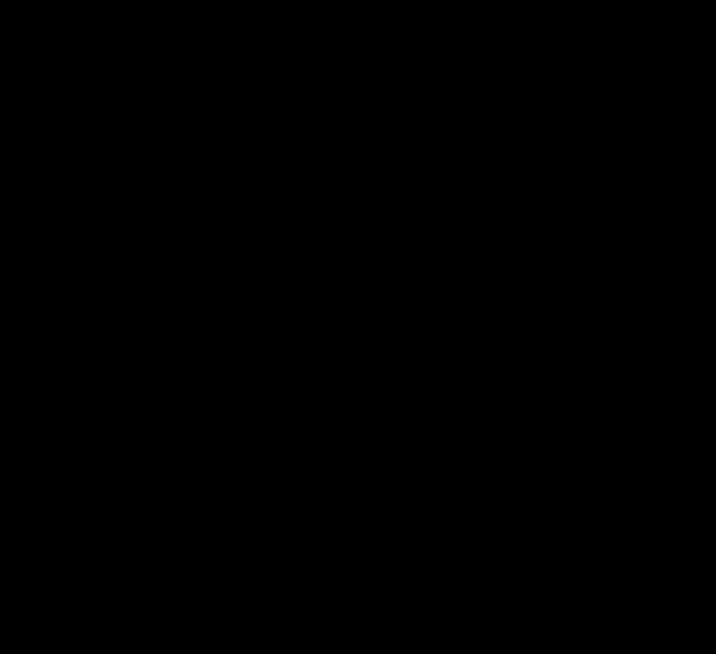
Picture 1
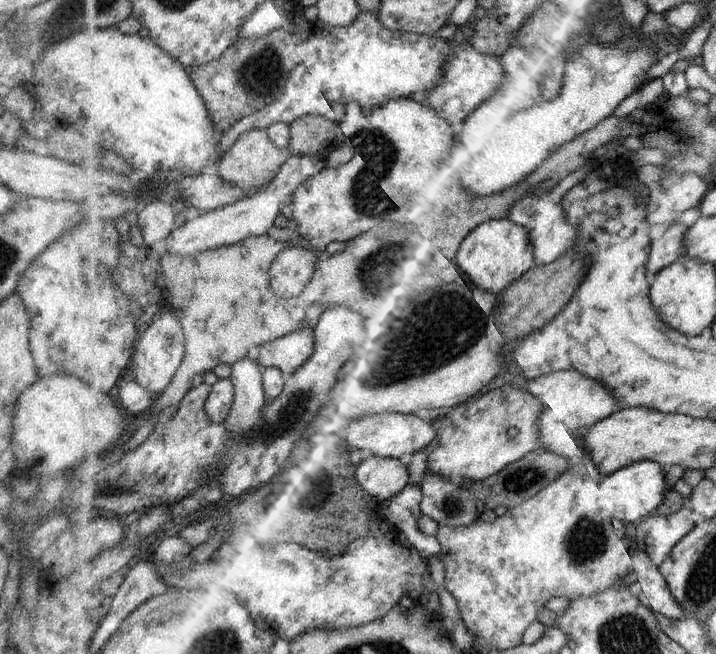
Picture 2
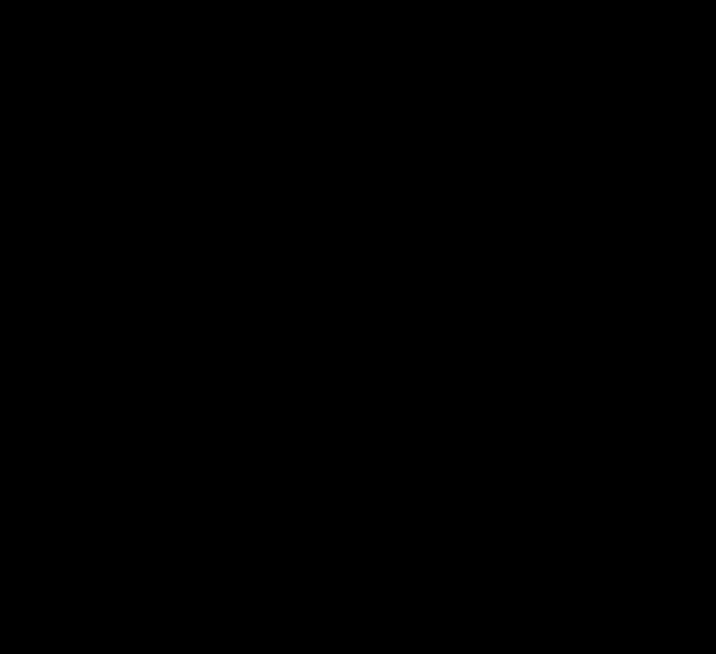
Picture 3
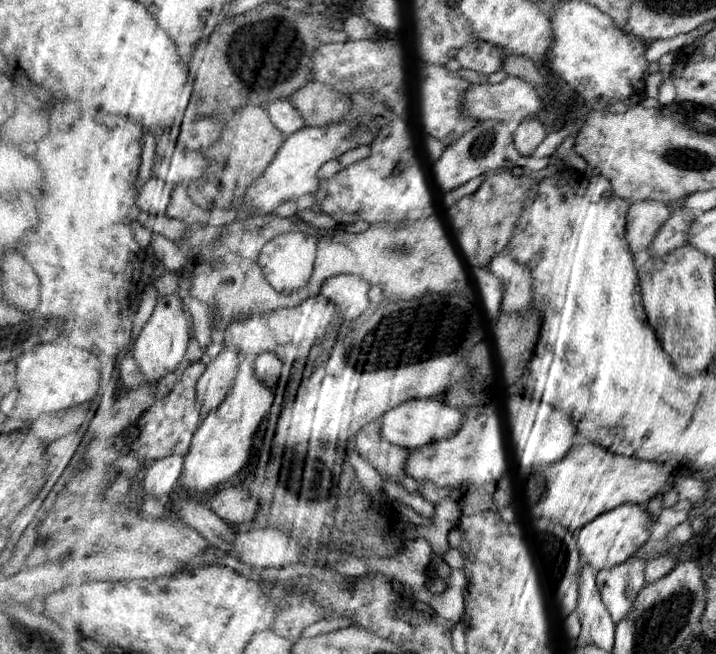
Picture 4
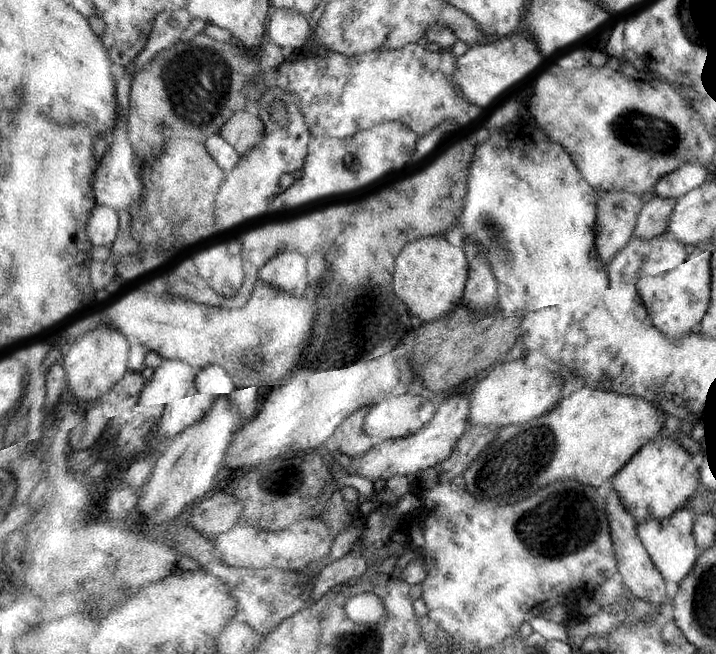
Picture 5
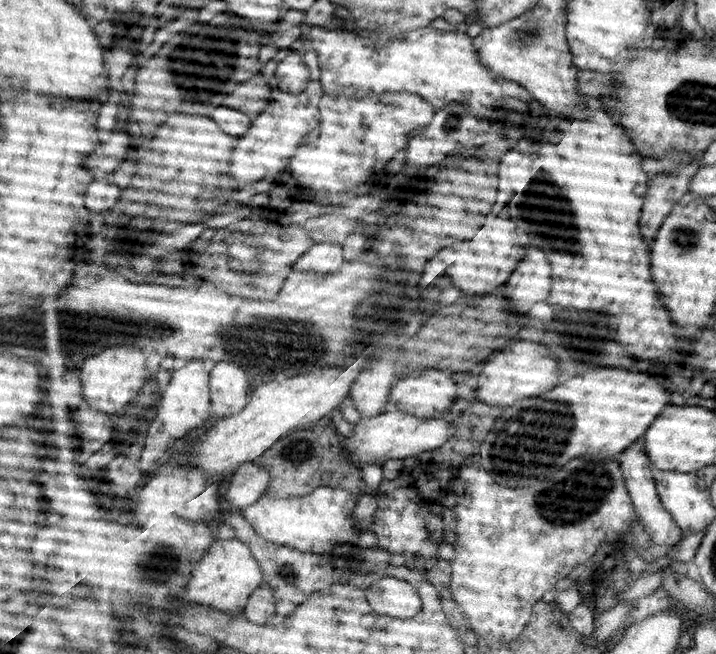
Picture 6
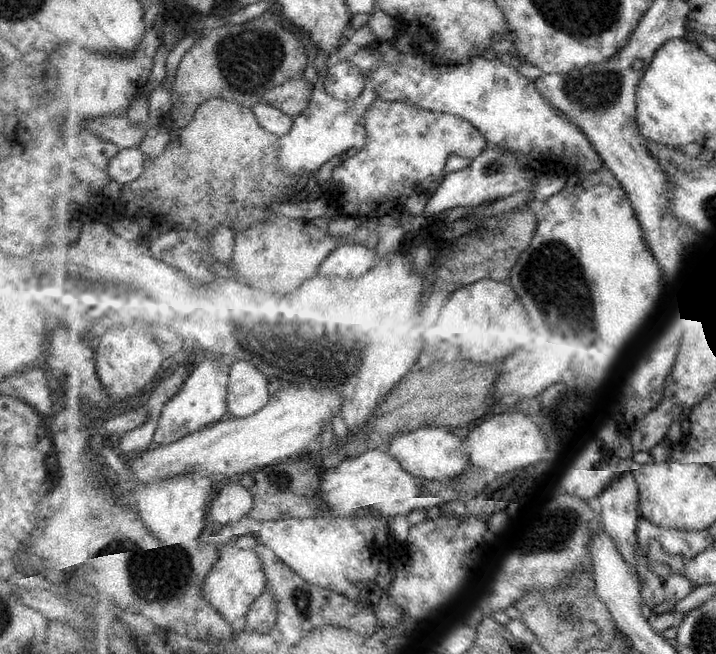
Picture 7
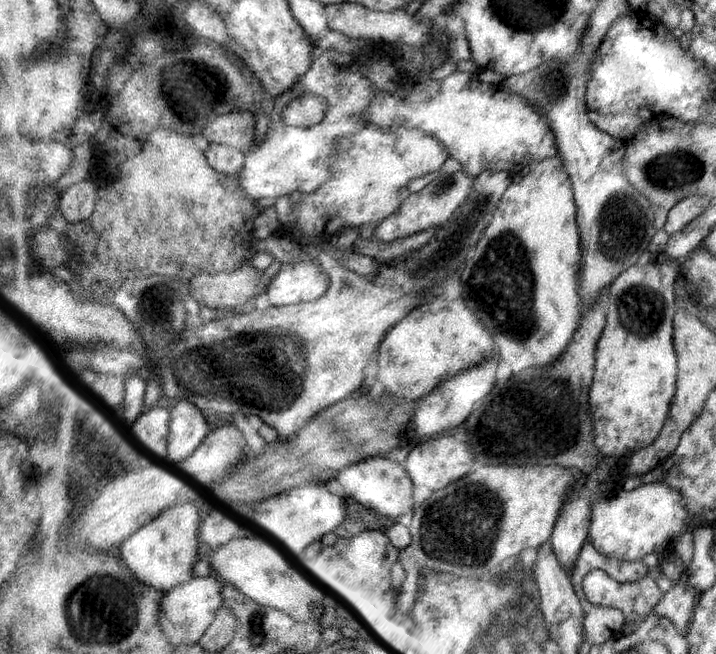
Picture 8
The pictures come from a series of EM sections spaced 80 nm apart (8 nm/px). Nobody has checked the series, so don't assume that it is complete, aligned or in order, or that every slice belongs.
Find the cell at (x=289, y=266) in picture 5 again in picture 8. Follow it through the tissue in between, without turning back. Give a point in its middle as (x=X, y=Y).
(x=301, y=279)

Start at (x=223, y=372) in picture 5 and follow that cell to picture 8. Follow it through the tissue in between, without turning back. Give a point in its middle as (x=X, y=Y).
(x=189, y=430)

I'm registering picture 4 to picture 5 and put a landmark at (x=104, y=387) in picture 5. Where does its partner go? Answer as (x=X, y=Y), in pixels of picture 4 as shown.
(x=165, y=379)

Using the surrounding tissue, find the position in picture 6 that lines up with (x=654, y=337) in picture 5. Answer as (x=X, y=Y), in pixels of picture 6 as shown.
(x=673, y=314)

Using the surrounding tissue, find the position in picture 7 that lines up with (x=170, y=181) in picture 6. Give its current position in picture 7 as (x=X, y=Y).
(x=199, y=164)

